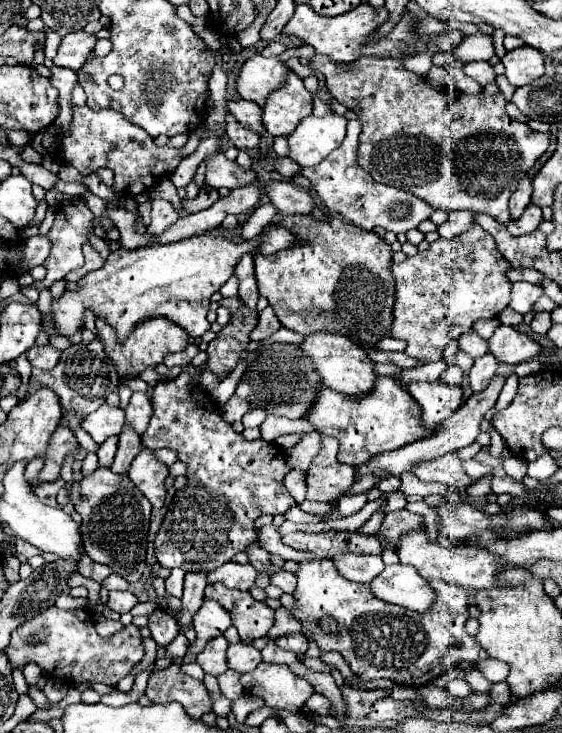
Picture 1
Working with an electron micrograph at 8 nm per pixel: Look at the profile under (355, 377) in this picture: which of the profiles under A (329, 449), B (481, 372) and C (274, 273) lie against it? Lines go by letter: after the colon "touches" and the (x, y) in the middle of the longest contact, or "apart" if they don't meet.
A: apart
B: apart
C: touches (334, 334)

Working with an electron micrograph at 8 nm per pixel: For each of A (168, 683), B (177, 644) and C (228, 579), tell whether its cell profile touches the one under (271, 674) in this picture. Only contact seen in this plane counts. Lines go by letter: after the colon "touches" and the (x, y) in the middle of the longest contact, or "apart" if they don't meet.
A: apart
B: apart
C: apart

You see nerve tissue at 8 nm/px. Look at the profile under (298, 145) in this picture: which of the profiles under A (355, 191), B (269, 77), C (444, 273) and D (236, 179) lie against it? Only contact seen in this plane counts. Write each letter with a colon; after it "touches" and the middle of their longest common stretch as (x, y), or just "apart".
A: touches (332, 151)
B: apart
C: apart
D: apart

